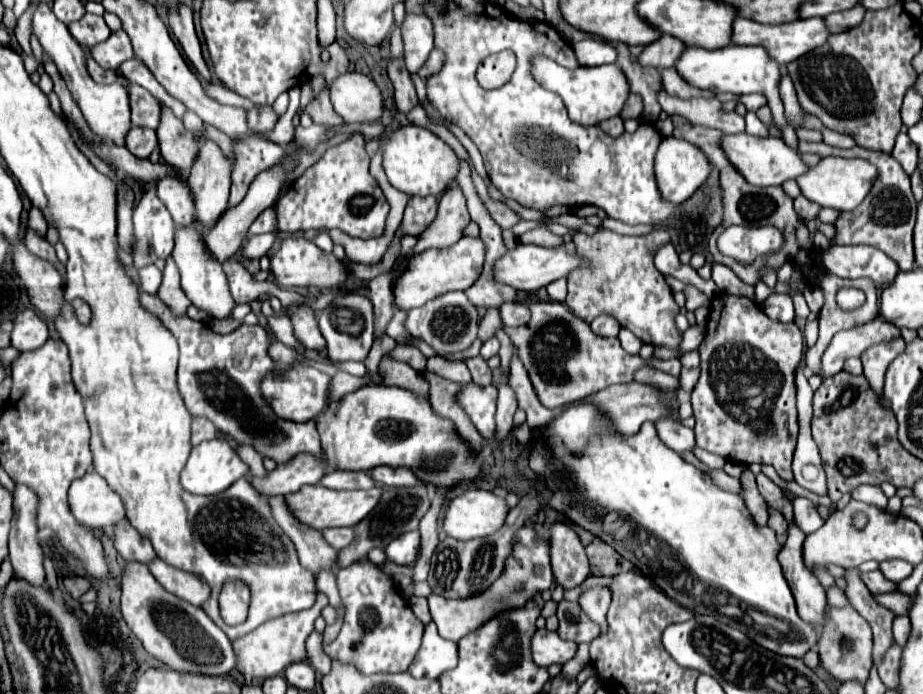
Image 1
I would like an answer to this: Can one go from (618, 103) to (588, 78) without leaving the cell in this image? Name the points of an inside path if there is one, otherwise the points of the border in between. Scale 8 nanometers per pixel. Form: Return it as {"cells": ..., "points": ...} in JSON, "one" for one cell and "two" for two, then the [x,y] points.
{"cells":"one","points":[[602,81]]}

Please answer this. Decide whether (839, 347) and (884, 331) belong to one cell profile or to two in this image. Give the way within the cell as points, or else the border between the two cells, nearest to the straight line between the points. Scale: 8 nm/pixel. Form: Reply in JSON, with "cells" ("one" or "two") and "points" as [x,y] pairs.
{"cells":"one","points":[[862,339]]}

